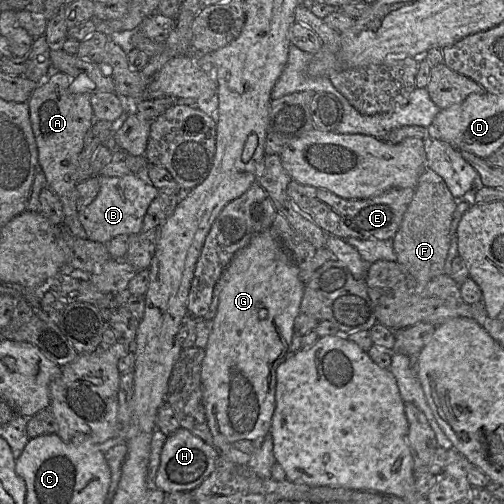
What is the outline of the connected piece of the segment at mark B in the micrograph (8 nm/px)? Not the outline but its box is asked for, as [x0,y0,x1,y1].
[78,174,159,243]

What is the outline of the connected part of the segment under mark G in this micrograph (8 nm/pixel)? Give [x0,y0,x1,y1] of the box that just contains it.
[201,230,306,465]

